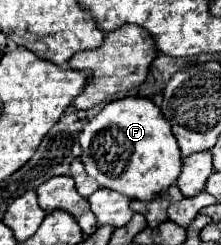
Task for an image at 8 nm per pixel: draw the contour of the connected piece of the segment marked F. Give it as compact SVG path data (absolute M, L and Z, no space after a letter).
M123 97L107 103L97 117L93 117L83 131L79 133L81 143L81 161L89 177L93 177L101 187L119 191L131 199L151 201L153 197L165 193L169 185L173 185L181 173L181 151L177 149L177 139L171 133L169 121L165 121L161 109L145 97Z

